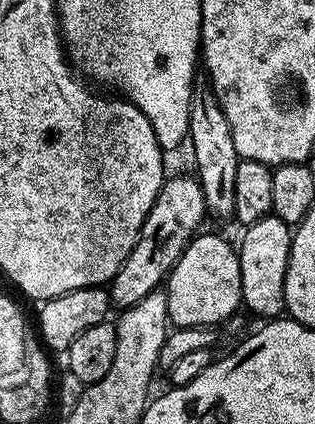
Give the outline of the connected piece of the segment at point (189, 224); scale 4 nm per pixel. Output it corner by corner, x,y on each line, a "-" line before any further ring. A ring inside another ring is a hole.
197,176
163,180
160,195
156,195
156,203
152,203
152,211
148,211
144,227
140,227
140,235
128,259
124,259
120,271
116,271
116,275
108,282
111,302
119,310
127,309
140,303
144,295
159,288
170,276
182,252
190,246
190,241
203,228
202,220
205,217
208,217
208,210

